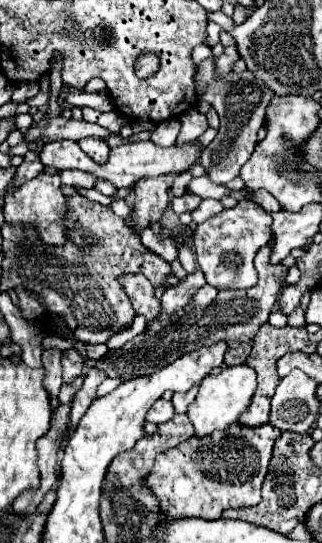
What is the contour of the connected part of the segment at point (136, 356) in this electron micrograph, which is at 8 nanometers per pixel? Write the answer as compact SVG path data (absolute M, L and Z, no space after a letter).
M274 239L268 241L254 259L256 271L258 271L258 283L246 291L220 291L218 297L210 303L210 307L204 307L202 311L190 311L184 317L174 323L174 327L166 327L166 331L160 331L158 335L138 335L132 341L128 341L118 351L108 351L100 361L98 369L104 369L108 377L120 377L120 379L134 379L142 375L150 375L150 371L164 367L164 363L170 363L170 359L178 359L178 355L184 355L186 351L192 351L194 347L202 347L208 343L216 343L218 339L226 339L228 349L224 355L226 365L244 365L246 357L252 351L252 339L258 333L258 329L268 321L270 313L276 309L278 295L284 287L284 279L288 275L288 269L278 263L270 263Z

